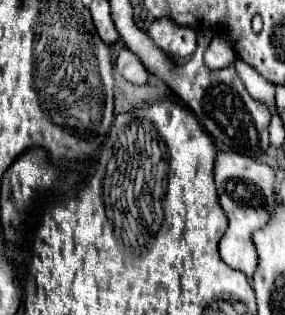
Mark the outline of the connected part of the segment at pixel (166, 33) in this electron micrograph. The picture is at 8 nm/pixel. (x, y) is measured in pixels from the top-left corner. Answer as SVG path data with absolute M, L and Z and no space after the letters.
M161 17L155 19L147 31L147 35L155 41L157 47L161 47L167 55L175 59L185 59L195 53L195 29L181 27L175 21Z

